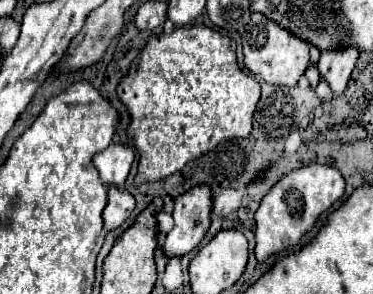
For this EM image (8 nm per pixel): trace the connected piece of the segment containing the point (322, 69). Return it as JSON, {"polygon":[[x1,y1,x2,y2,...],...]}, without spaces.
{"polygon":[[347,47,341,51,325,51,321,53,321,59,317,63,317,69,321,73,321,77,329,83,331,91,335,95,341,95,351,79,351,73,355,69,355,61,357,61,357,51]]}

